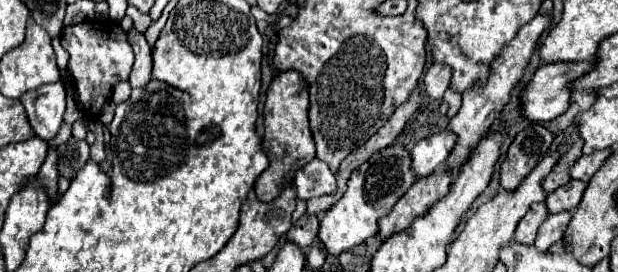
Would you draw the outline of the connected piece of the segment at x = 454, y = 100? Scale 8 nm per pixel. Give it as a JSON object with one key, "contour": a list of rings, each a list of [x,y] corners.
{"contour":[[[448,89],[448,91],[444,93],[444,101],[450,105],[450,109],[448,109],[448,117],[452,117],[452,115],[454,115],[454,113],[460,109],[462,97],[460,97],[460,93],[456,93],[456,91]]]}

